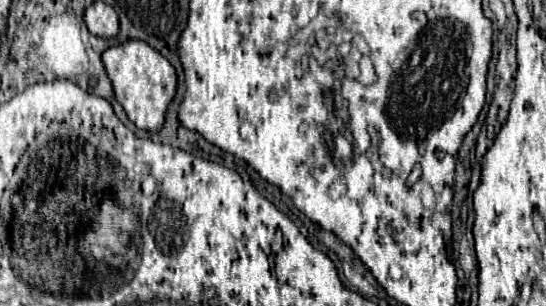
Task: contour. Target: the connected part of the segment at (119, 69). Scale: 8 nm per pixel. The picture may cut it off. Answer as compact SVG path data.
M130 40L126 44L108 48L102 54L102 62L112 80L116 100L124 106L128 118L142 130L158 132L164 124L168 106L176 96L178 76L176 76L174 66L162 54L158 54L158 50L146 46L146 42L138 42L138 40Z

